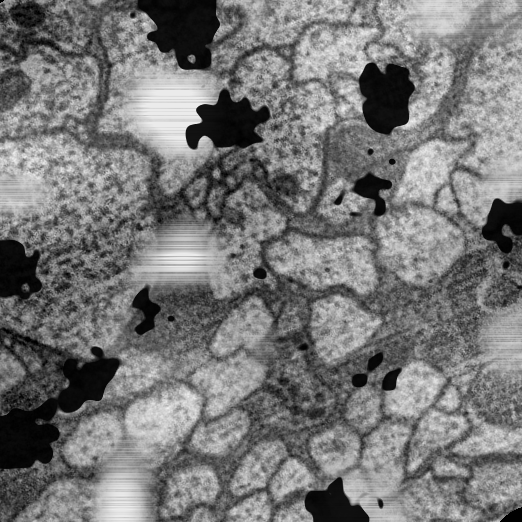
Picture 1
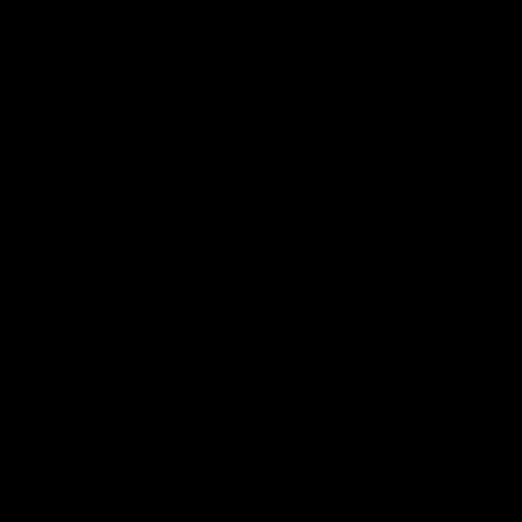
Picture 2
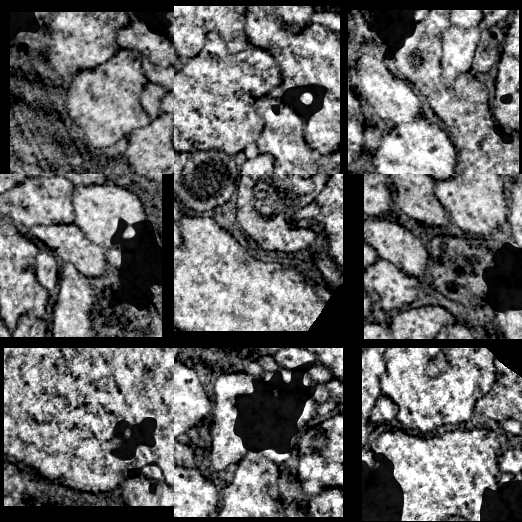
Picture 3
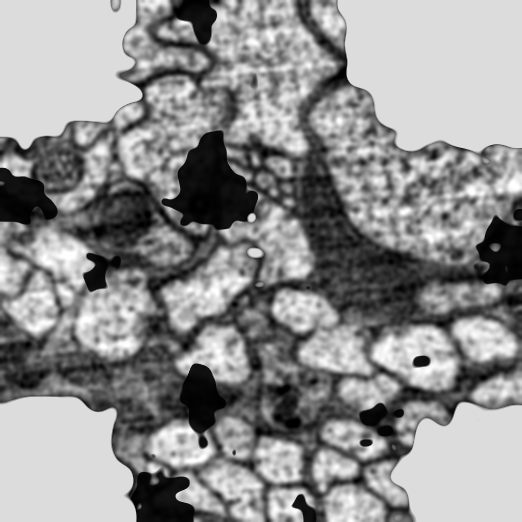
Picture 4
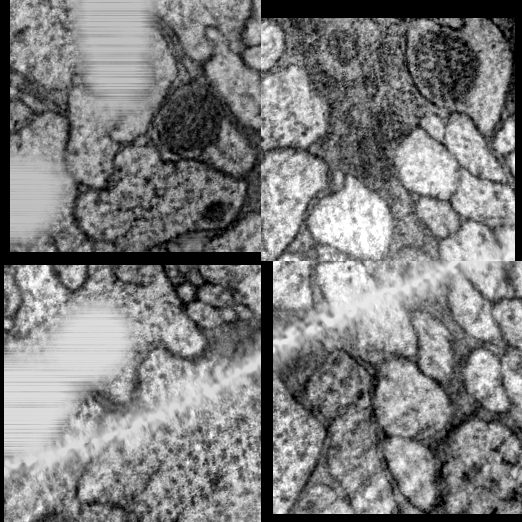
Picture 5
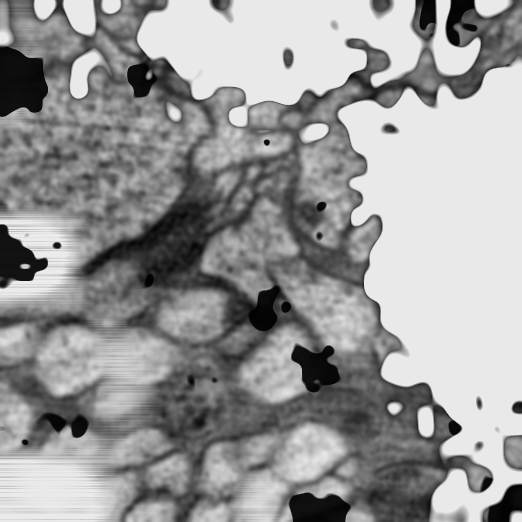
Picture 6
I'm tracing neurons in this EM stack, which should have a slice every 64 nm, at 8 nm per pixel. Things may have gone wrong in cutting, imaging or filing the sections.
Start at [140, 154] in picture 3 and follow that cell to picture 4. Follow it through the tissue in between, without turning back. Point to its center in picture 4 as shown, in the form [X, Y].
[36, 312]

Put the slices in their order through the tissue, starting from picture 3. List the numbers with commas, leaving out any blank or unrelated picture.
3, 6, 5, 1, 4

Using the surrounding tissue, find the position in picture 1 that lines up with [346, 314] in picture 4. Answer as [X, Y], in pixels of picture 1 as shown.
[210, 348]

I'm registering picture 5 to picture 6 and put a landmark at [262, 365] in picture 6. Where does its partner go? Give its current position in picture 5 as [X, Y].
[361, 243]

